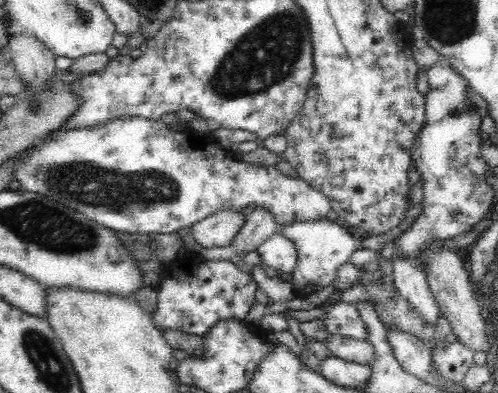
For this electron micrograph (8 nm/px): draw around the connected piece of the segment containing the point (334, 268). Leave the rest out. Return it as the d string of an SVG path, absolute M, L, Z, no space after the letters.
M321 219L316 221L299 221L297 224L285 226L279 231L295 244L298 252L298 261L295 270L291 272L291 284L295 287L295 298L306 298L329 286L335 279L339 266L349 261L351 252L360 248L360 244L341 226L331 220Z

